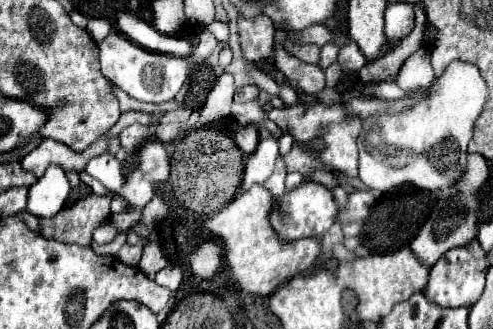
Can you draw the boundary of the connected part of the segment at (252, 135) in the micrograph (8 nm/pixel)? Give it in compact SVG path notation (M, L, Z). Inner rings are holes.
M247 124L235 132L235 144L243 150L245 156L253 154L259 144L259 130L253 124Z

